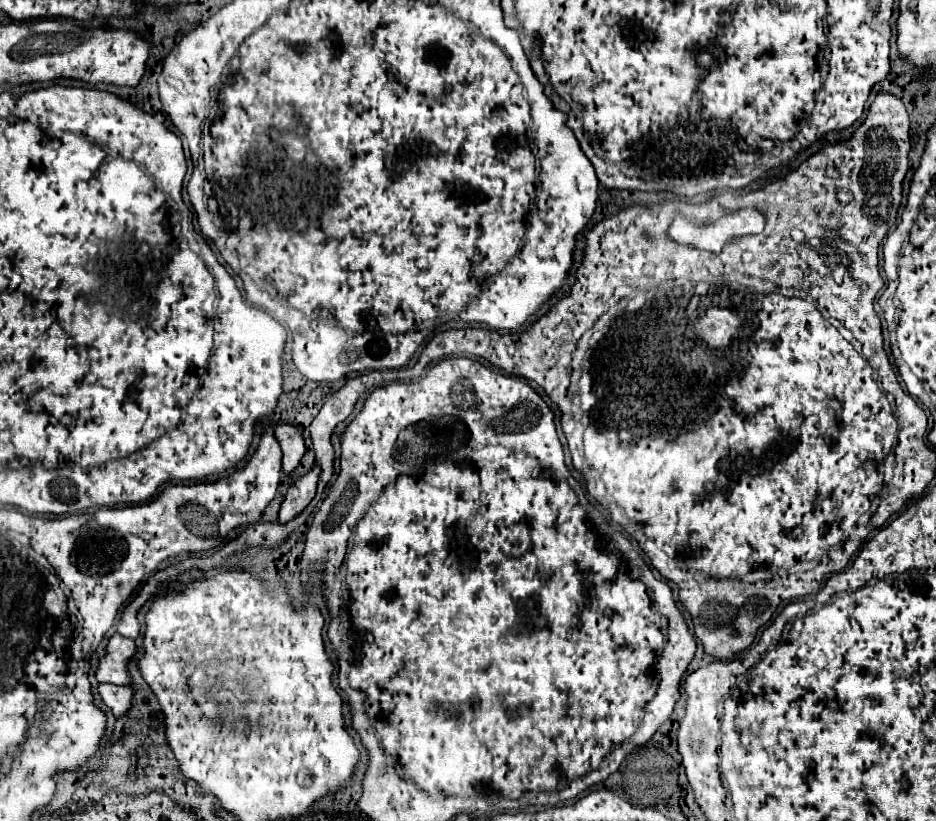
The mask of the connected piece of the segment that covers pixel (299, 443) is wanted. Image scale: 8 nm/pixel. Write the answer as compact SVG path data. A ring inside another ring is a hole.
M280 423L274 429L274 435L276 435L276 441L280 443L280 449L282 449L282 471L286 475L290 475L298 467L302 455L306 453L304 439L296 431L296 427L284 425L284 423Z

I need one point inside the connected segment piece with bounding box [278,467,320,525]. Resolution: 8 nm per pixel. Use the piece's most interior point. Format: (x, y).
(302, 492)

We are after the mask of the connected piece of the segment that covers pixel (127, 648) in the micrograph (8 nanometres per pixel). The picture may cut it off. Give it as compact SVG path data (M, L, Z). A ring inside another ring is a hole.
M114 633L108 643L108 653L100 659L100 667L96 671L96 679L100 683L116 683L116 685L130 685L132 677L128 673L128 663L136 655L136 641Z

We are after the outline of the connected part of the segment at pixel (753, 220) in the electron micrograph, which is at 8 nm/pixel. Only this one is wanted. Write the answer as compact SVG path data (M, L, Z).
M742 209L734 215L724 215L710 225L698 225L694 221L686 221L680 215L676 215L676 219L668 229L668 235L676 243L686 243L718 253L734 237L760 233L762 229L764 229L764 217L756 209Z

